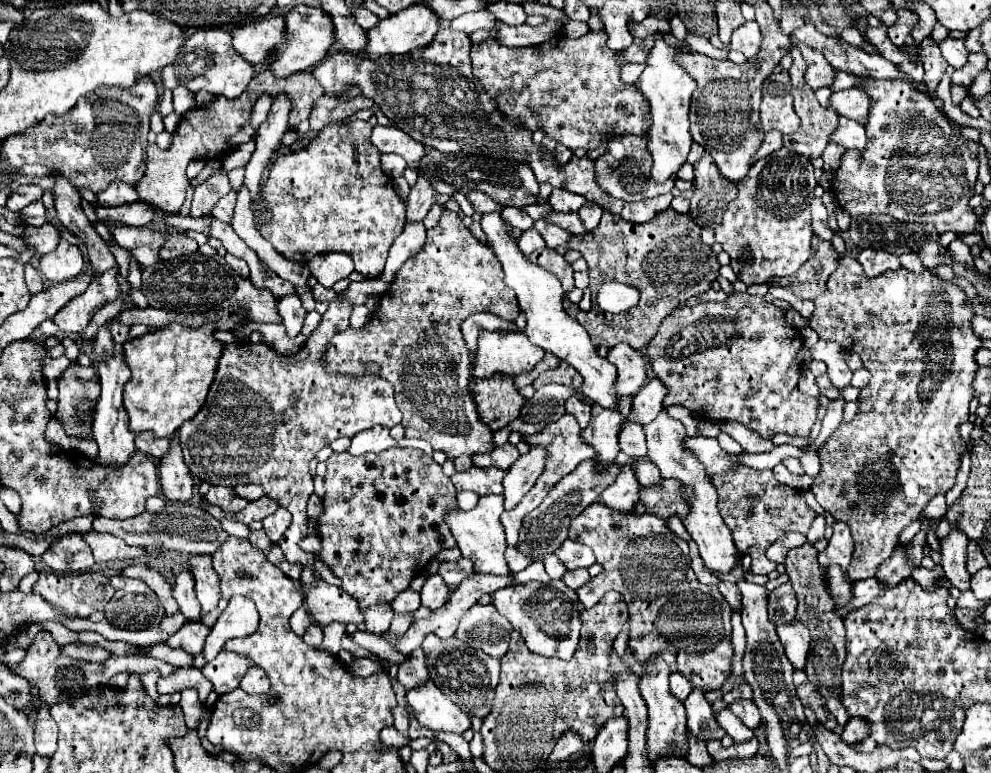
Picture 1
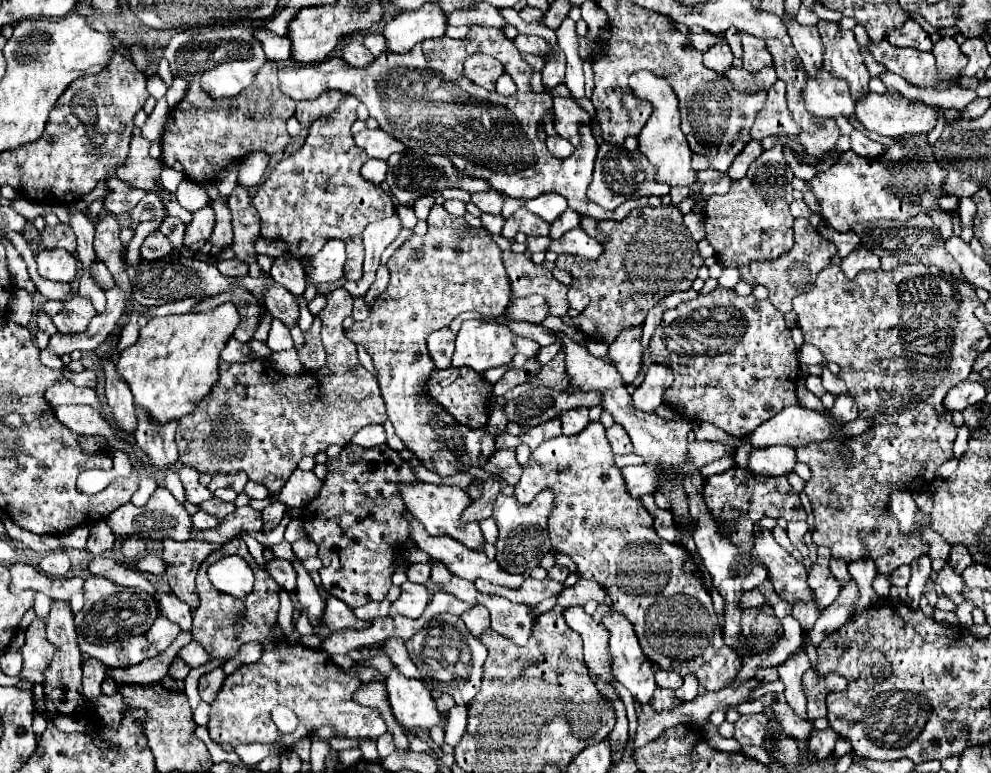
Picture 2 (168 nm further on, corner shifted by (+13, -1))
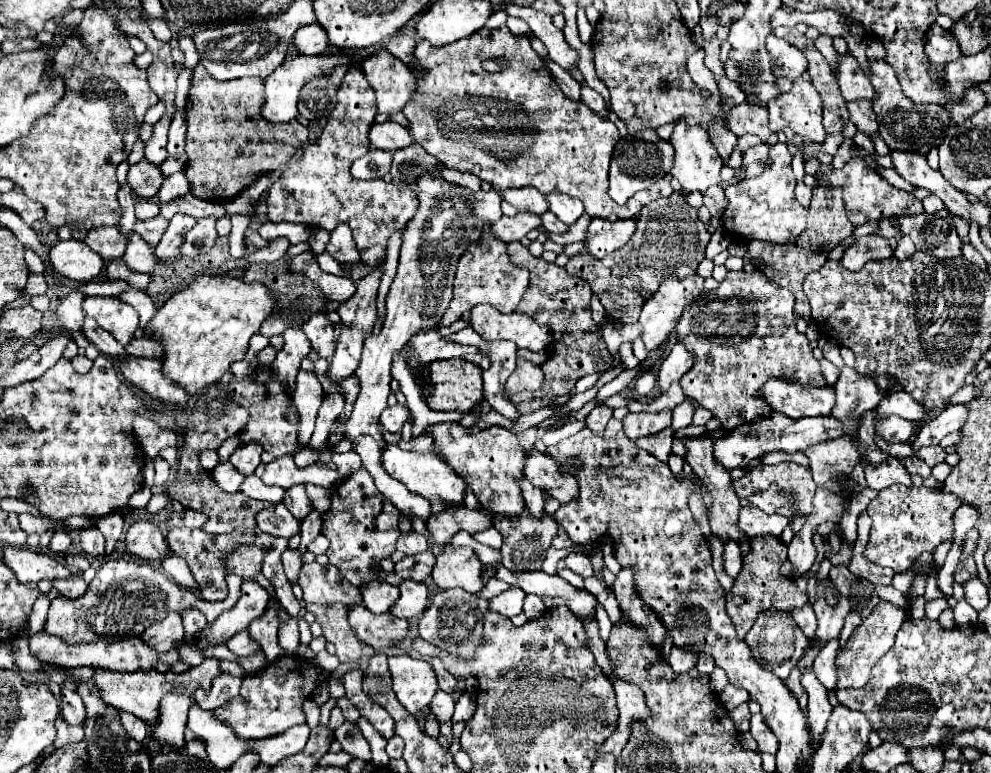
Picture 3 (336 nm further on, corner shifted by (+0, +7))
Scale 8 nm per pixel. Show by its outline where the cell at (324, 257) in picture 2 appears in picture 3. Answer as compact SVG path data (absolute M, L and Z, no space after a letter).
M342 224L332 232L332 238L326 246L326 252L338 262L338 264L358 264L360 262L360 252L356 248L356 242L352 235L350 226Z

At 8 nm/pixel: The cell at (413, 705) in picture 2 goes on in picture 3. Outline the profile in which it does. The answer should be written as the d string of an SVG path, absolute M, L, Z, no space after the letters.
M390 656L388 666L394 676L394 694L400 704L410 714L428 710L438 690L434 668L426 660L410 656Z

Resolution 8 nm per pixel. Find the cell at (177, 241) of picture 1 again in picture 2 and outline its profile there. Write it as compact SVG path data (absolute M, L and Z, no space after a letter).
M159 230L151 232L141 246L141 256L149 262L155 262L165 258L167 254L171 254L171 242Z

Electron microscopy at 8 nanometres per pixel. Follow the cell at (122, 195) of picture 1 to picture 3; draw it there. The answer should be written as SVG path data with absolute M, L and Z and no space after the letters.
M142 160L128 170L128 184L132 188L132 194L142 200L152 200L162 184L164 176L158 166L150 164L148 160Z

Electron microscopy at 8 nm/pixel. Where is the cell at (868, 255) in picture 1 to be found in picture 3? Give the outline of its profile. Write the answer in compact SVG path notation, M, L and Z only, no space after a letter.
M870 234L870 236L858 238L844 252L840 262L848 270L860 270L870 260L882 260L882 258L890 258L890 256L892 256L890 242L886 238L882 238L882 236L878 236L878 234Z

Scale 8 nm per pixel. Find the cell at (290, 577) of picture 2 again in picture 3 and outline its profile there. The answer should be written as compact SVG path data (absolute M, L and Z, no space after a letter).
M304 564L298 574L298 586L304 592L306 602L318 602L318 604L332 604L342 602L344 606L352 606L354 602L362 602L360 590L346 582L342 574L338 574L338 568L332 564Z

